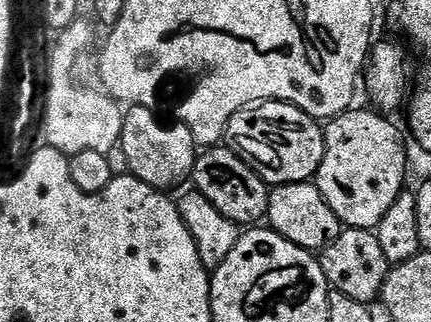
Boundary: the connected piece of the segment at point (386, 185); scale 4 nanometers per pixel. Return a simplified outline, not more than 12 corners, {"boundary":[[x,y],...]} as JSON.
{"boundary":[[392,118],[324,124],[315,182],[345,227],[383,221],[406,186]]}

